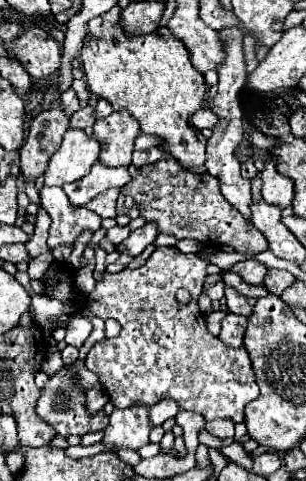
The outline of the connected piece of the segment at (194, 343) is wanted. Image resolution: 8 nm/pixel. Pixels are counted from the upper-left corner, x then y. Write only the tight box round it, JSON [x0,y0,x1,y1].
[43,247,259,423]

